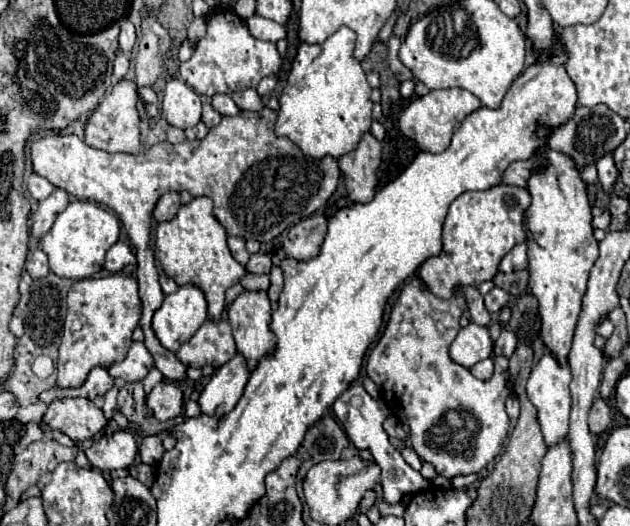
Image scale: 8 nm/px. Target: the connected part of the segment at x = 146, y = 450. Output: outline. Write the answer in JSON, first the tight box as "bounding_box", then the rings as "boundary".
{"bounding_box":[139,431,169,467],"boundary":[[[163,431],[163,433],[157,433],[157,435],[147,435],[141,445],[139,445],[139,455],[141,455],[141,461],[151,465],[151,467],[157,467],[159,465],[159,457],[163,457],[165,449],[163,449],[163,437],[167,435],[169,431]]]}

